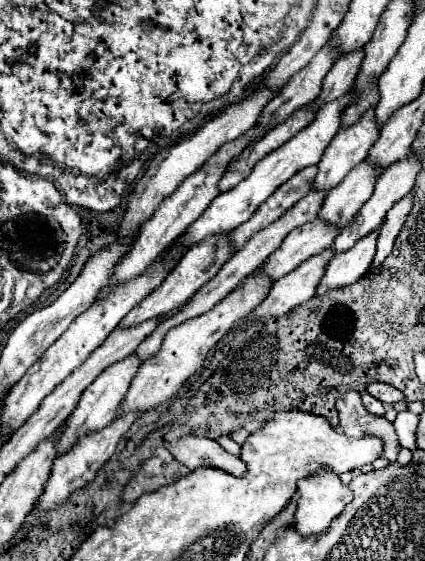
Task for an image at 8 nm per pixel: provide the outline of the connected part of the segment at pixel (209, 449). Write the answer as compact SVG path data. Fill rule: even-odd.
M184 435L176 443L164 441L164 445L190 471L200 465L212 465L228 473L238 473L238 475L244 473L244 463L238 457L226 453L214 439Z

